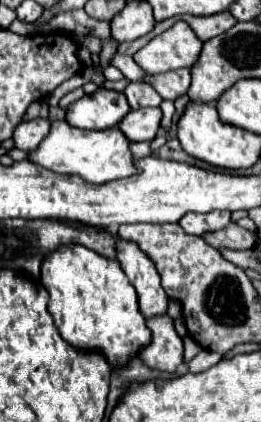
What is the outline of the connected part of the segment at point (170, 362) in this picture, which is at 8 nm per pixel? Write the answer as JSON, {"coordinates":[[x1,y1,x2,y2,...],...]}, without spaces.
{"coordinates":[[170,316,148,318,148,328,152,330,152,342,140,352,140,360,148,368,174,374,184,362,182,340,174,330,174,320]]}

